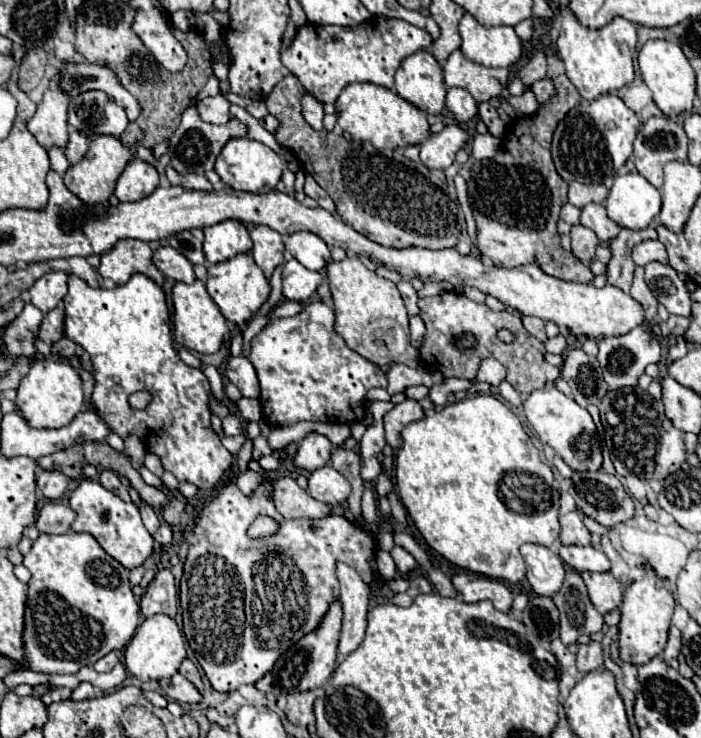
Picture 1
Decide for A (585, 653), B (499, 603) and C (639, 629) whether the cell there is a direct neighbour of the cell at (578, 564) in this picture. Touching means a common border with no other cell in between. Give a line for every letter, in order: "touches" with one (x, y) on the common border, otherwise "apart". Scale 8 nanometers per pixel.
A: apart
B: apart
C: apart

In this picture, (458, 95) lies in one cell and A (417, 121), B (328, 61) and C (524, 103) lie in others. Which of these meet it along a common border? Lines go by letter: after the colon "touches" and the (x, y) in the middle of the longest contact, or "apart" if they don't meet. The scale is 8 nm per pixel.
A: apart
B: apart
C: apart

